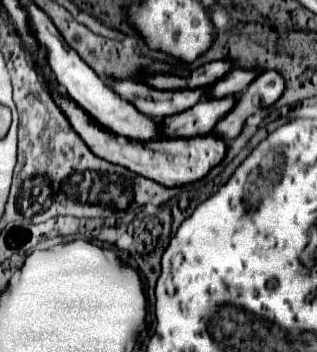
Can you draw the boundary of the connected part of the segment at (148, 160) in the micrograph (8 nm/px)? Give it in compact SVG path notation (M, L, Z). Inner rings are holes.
M53 91L53 99L61 105L61 109L65 111L65 115L69 117L73 129L81 135L81 139L87 143L87 147L101 159L109 161L109 163L115 163L115 165L121 165L141 177L147 177L147 179L153 179L157 181L159 185L165 185L165 187L181 187L185 183L195 183L199 179L203 179L213 167L217 167L225 153L227 153L227 143L221 141L219 137L213 137L211 133L207 137L189 137L189 139L173 139L173 141L151 141L151 143L139 143L137 141L129 141L125 137L119 137L119 135L113 135L113 133L107 133L101 125L97 125L75 101L71 101L67 95L61 95L59 91Z

